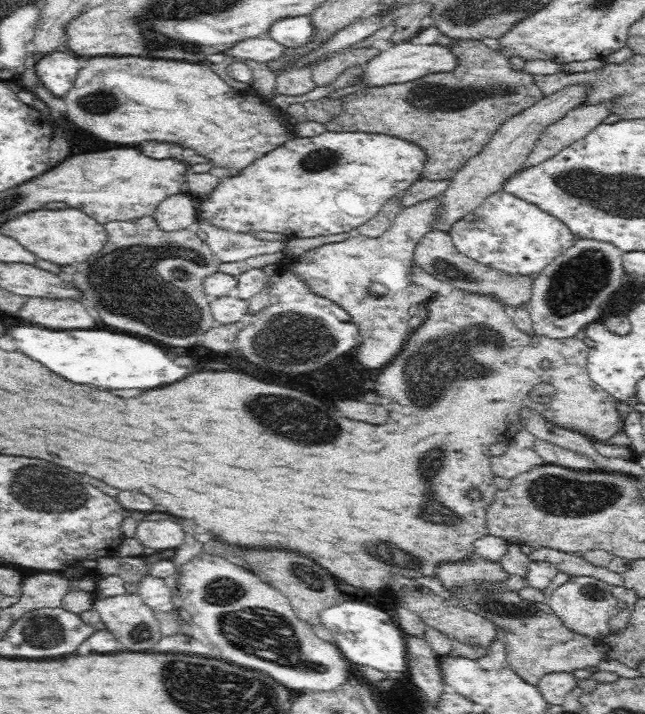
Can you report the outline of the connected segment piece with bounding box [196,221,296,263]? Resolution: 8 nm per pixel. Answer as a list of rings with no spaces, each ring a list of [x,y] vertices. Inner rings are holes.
[[[203,221],[196,227],[206,233],[210,253],[220,263],[240,262],[261,254],[283,254],[288,242],[296,239],[296,236],[287,235],[286,240],[260,240],[251,233],[232,232]]]

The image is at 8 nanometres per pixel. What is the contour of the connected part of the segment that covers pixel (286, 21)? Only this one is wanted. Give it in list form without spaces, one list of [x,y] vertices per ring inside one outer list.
[[[308,16],[282,18],[270,24],[264,36],[283,47],[300,46],[310,38],[311,28]]]

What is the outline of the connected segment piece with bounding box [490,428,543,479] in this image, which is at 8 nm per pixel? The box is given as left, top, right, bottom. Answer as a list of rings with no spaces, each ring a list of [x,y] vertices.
[[[518,428],[510,438],[508,448],[499,456],[492,456],[492,474],[502,478],[514,478],[528,472],[533,466],[543,464],[542,459],[530,449],[535,436]]]

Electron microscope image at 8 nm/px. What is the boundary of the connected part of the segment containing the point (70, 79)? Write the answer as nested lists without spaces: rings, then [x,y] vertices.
[[[54,52],[36,64],[35,70],[38,80],[50,94],[56,98],[63,98],[74,88],[74,80],[78,78],[82,68],[86,68],[88,60],[72,56],[72,54]]]

